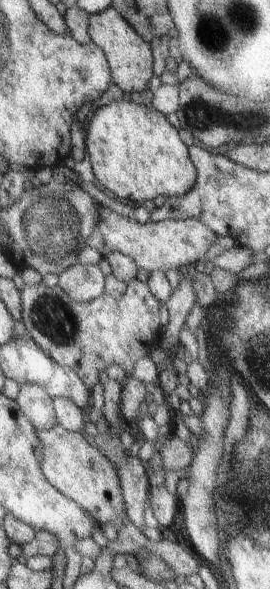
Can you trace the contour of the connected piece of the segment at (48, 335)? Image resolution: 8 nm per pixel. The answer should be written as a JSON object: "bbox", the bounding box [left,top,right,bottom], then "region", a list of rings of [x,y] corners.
{"bbox":[18,279,161,390],"region":[[[136,279],[126,282],[126,289],[120,297],[112,298],[100,295],[91,301],[74,301],[56,284],[54,287],[46,287],[42,283],[35,285],[22,285],[18,290],[20,301],[20,321],[26,328],[27,336],[32,342],[58,366],[69,368],[86,387],[92,390],[92,386],[99,382],[98,373],[105,371],[111,364],[118,365],[130,376],[132,367],[140,357],[148,356],[157,345],[159,329],[158,311],[161,308],[145,283]]]}

